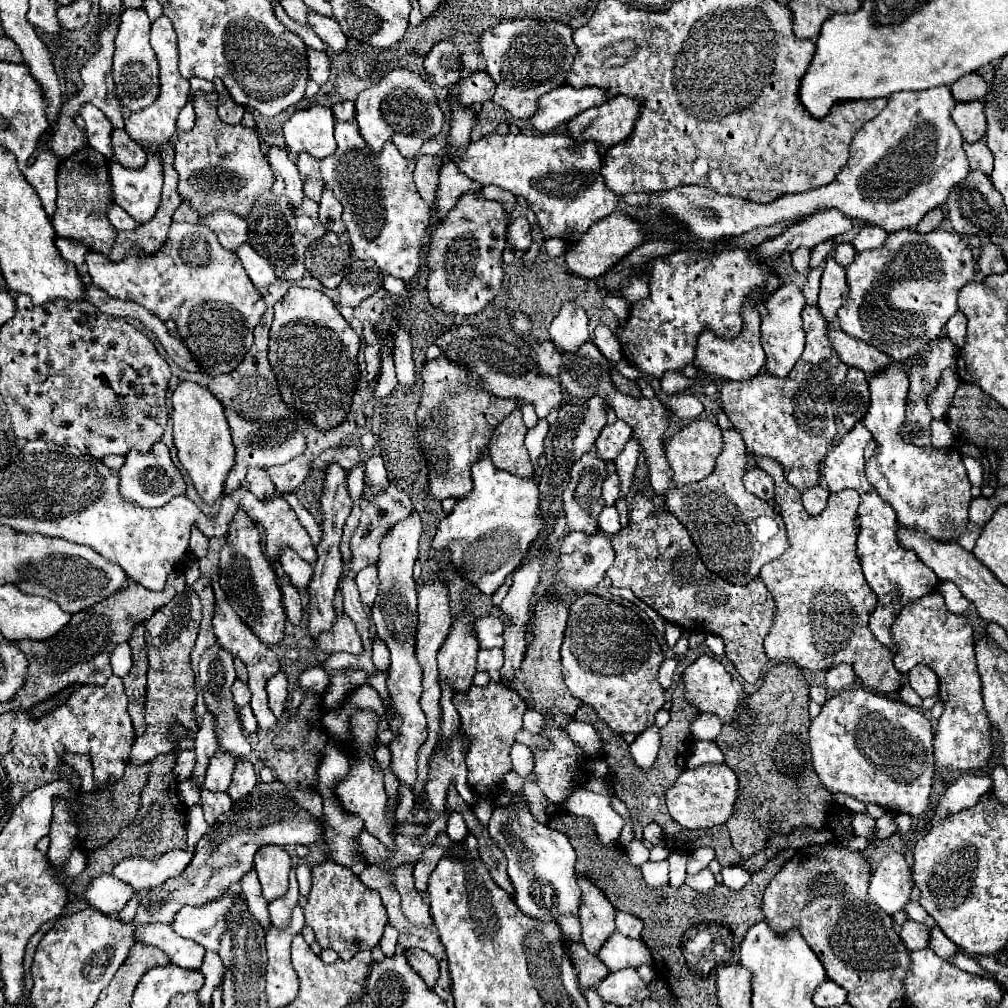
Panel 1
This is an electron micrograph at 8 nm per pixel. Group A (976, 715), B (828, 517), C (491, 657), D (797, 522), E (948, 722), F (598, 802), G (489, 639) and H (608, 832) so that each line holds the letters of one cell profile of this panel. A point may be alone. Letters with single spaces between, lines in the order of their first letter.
A E
B D
C
F H
G

